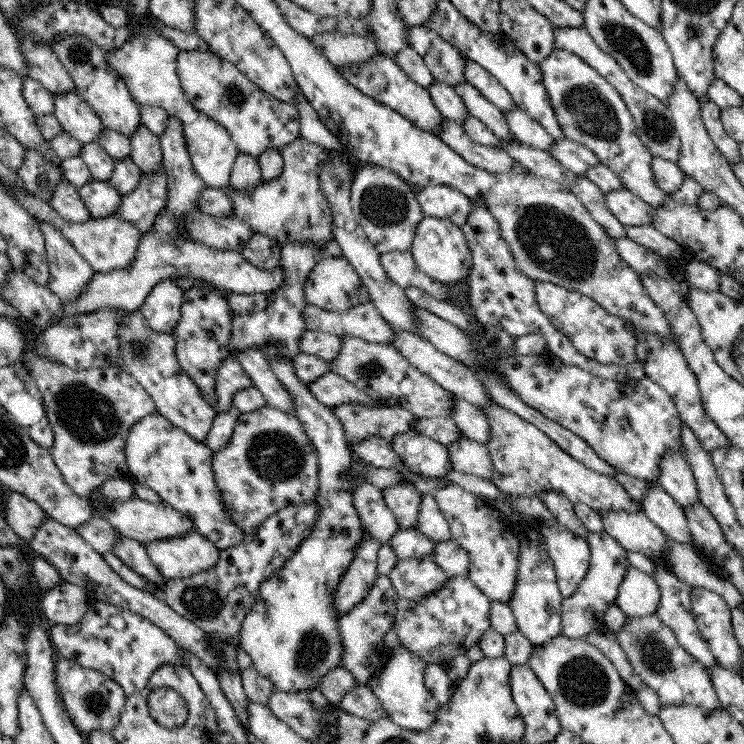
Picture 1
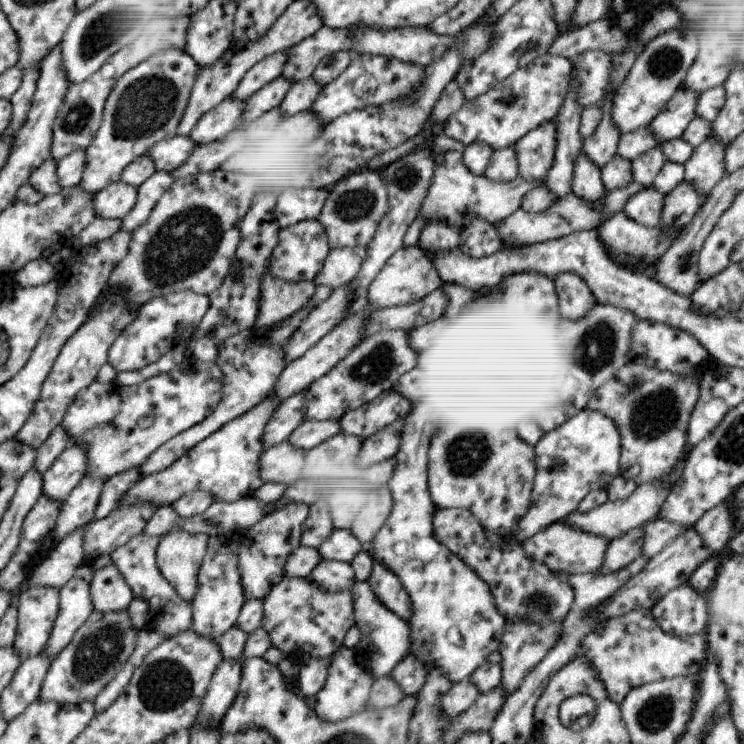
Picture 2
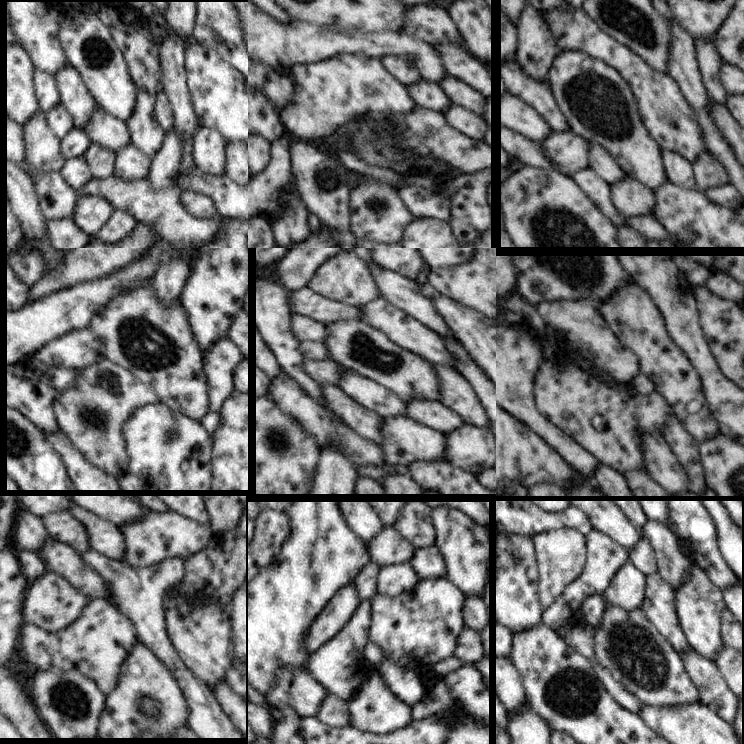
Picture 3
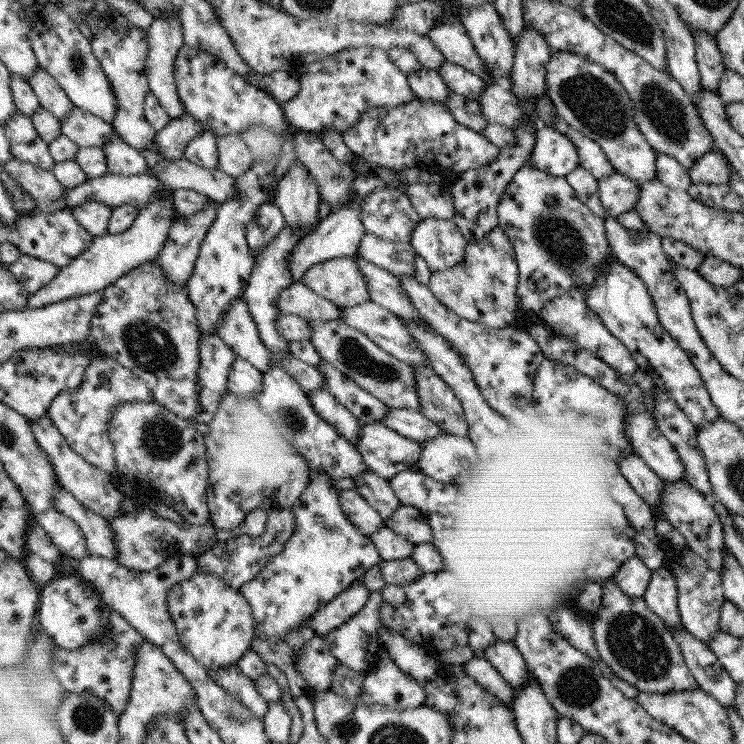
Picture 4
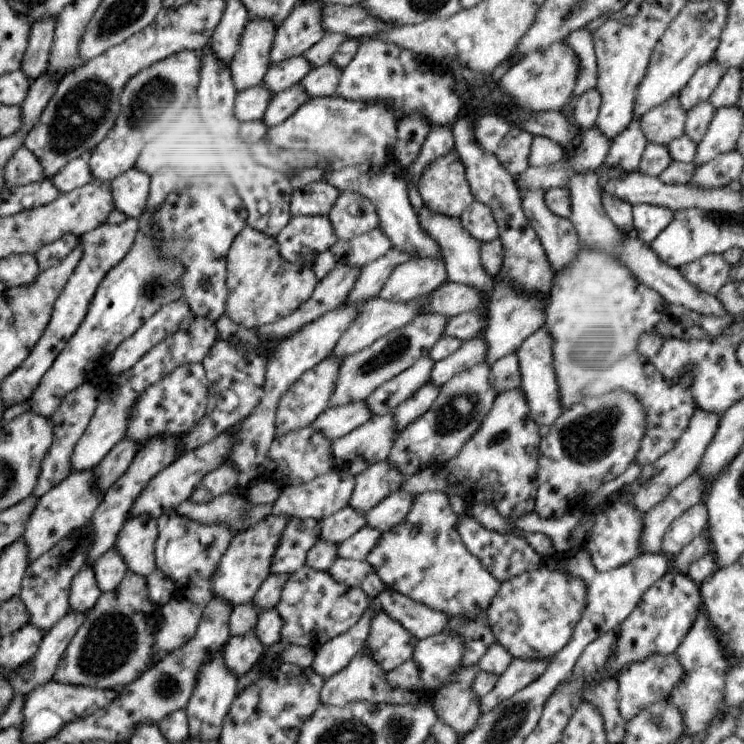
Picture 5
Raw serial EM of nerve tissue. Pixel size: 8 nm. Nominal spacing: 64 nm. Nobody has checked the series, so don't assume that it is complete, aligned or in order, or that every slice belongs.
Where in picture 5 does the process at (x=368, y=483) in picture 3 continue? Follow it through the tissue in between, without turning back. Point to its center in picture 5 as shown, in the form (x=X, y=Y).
(x=394, y=509)

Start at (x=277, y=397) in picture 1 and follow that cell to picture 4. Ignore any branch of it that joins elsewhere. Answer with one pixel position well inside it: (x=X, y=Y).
(x=238, y=331)

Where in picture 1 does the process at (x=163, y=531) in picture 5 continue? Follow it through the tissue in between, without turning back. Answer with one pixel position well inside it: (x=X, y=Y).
(x=568, y=555)

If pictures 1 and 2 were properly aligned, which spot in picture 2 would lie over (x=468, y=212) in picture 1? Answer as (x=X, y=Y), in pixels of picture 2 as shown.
(x=269, y=215)

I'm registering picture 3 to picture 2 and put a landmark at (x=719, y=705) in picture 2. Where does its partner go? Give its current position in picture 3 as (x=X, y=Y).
(x=6, y=689)

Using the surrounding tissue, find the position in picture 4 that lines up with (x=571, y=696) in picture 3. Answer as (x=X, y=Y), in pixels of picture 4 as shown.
(x=578, y=689)

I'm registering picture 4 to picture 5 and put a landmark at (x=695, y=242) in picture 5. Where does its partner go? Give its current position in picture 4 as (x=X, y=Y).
(x=48, y=242)

